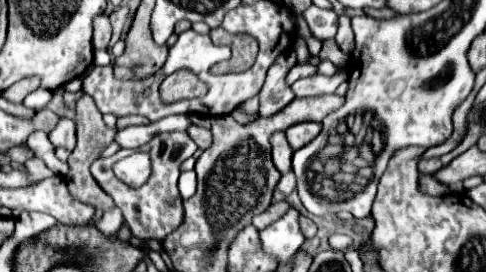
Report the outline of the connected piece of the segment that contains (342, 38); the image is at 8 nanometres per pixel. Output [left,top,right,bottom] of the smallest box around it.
[336,16,354,54]

